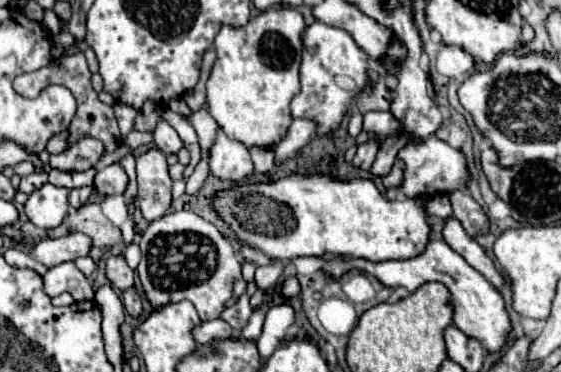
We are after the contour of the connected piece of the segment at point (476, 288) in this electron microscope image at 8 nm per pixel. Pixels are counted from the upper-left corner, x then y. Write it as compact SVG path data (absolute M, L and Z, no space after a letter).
M430 239L426 249L420 255L416 255L412 259L404 259L404 261L374 263L368 259L344 259L338 255L330 255L322 267L322 271L328 273L328 277L332 281L340 279L344 273L348 273L352 269L374 275L384 287L406 287L410 293L414 293L422 283L428 283L428 281L444 283L446 289L450 291L450 301L454 307L454 325L460 331L464 331L468 337L478 339L486 351L500 351L512 329L508 313L504 309L502 295L474 267L470 267L464 257L460 257L456 251L452 251L444 241Z

